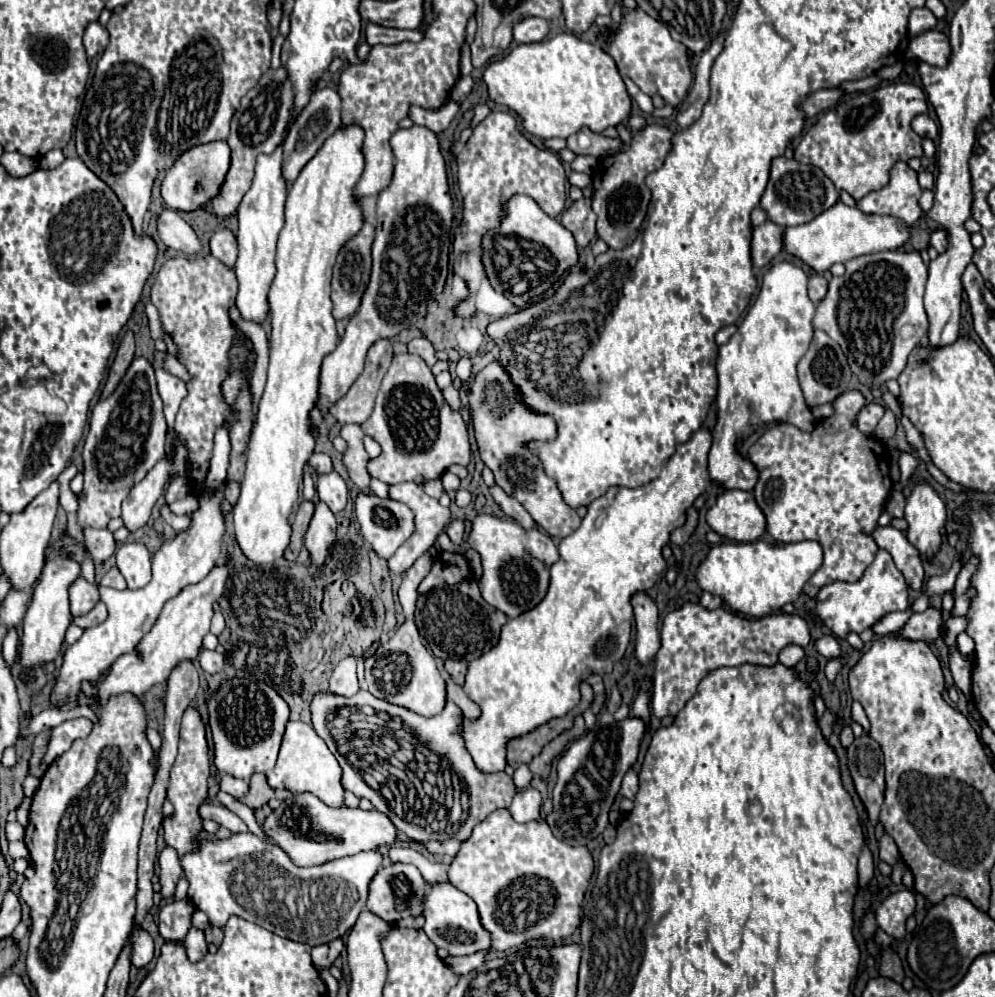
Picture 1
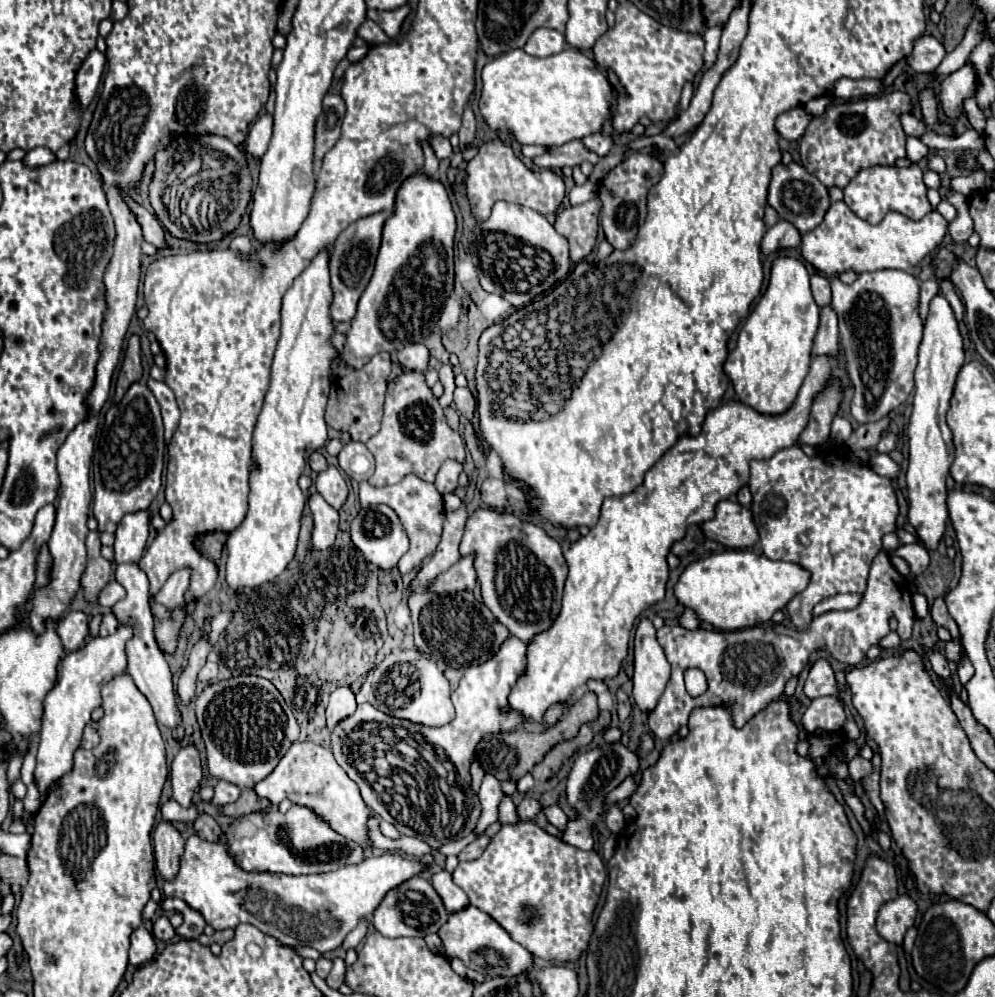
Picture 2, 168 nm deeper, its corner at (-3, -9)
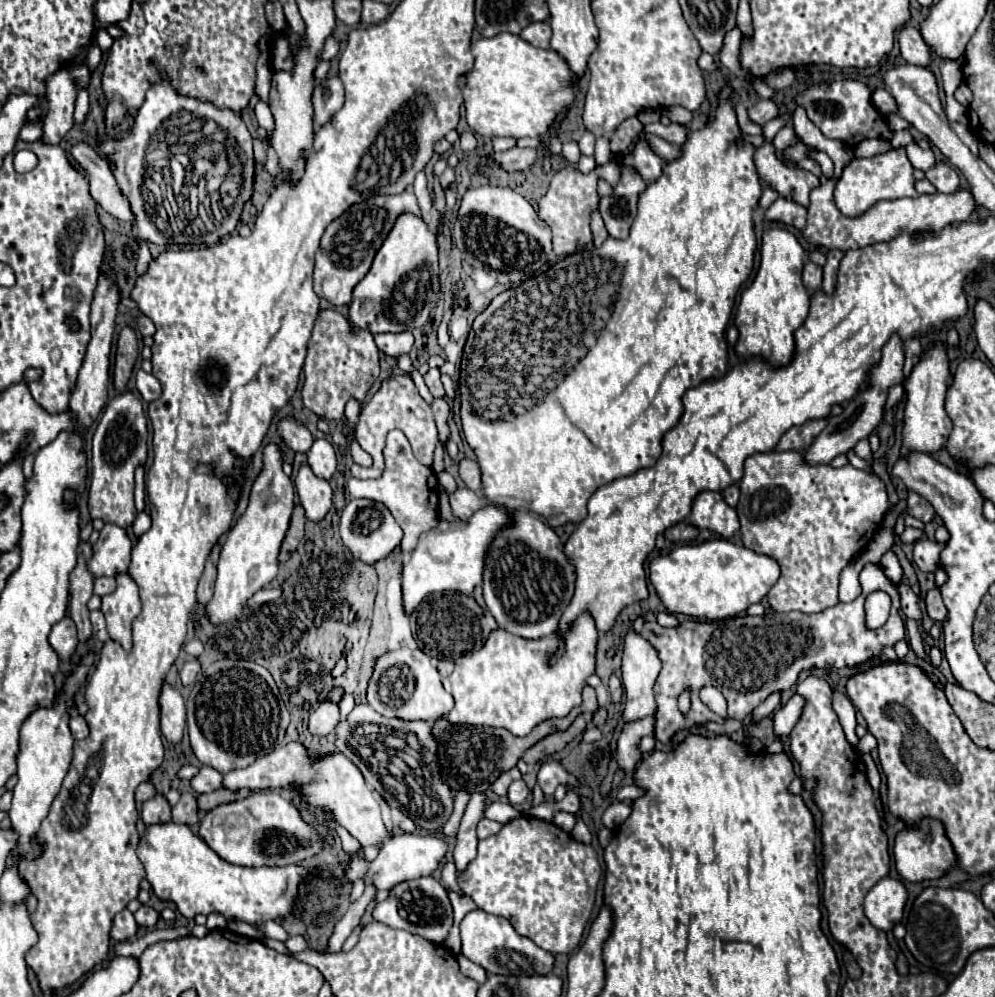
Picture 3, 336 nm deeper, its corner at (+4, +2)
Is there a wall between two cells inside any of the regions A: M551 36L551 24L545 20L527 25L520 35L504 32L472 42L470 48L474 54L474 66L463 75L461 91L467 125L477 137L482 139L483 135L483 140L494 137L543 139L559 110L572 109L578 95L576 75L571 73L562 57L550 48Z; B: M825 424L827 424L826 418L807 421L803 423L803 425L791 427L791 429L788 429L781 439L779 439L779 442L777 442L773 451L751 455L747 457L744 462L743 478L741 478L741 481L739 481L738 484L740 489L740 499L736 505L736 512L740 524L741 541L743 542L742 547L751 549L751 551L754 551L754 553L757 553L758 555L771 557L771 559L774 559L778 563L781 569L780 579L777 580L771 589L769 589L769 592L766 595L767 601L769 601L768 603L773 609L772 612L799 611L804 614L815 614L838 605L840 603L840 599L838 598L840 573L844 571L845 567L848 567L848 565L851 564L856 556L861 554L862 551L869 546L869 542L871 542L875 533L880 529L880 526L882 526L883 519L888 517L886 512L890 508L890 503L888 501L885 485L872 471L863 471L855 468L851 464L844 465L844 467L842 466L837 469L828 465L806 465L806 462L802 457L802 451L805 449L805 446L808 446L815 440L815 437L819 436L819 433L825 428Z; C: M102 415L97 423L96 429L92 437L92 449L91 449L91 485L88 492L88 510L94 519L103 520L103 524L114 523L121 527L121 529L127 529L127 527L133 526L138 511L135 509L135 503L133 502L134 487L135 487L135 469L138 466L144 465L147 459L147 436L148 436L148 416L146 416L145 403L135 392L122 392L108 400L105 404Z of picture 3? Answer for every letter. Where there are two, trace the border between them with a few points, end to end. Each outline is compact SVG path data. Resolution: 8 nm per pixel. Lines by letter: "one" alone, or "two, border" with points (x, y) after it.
A: two, border (519, 36), (539, 48), (550, 48)
B: two, border (773, 451), (792, 449), (801, 451)
C: one

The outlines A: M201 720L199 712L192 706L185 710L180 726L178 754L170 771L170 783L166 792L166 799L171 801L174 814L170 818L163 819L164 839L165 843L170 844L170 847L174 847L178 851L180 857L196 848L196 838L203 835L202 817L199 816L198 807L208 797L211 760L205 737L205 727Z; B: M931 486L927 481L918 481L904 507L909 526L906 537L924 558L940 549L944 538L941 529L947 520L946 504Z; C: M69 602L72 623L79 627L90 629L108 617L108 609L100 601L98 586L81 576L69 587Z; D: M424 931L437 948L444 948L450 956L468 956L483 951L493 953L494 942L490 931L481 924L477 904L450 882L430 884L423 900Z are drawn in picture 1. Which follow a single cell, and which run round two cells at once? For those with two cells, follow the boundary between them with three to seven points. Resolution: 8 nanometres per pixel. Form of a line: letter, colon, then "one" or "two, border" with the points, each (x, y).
A: one
B: one
C: two, border (99, 599), (85, 614), (72, 618)
D: one

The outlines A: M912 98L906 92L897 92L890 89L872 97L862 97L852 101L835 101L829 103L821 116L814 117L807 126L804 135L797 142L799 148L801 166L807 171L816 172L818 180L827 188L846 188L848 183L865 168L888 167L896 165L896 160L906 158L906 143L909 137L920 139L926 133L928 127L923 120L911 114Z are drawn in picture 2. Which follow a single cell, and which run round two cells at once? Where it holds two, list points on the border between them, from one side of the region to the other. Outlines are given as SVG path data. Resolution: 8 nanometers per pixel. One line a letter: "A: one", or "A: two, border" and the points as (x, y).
A: two, border (910, 113), (905, 113), (899, 119), (901, 127), (908, 137)

